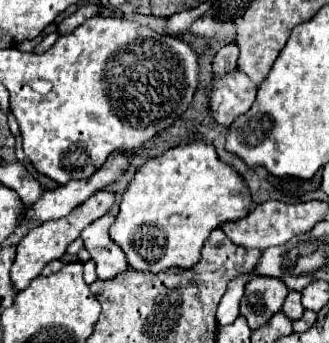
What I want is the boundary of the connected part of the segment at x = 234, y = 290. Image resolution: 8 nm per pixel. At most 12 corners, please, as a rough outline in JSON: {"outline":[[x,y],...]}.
{"outline":[[253,274],[229,282],[217,308],[219,326],[239,316],[243,288]]}

